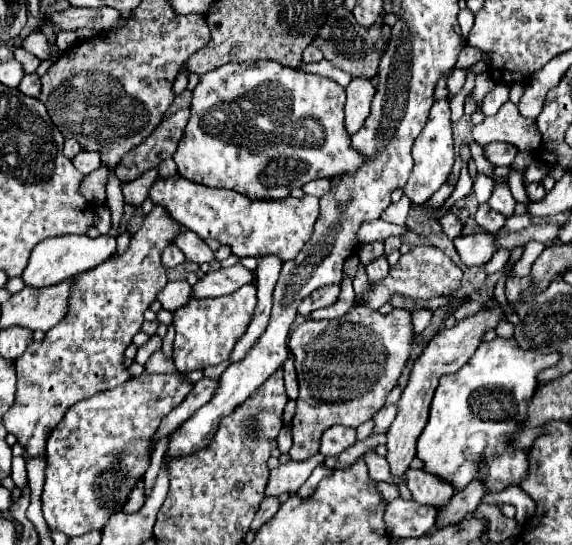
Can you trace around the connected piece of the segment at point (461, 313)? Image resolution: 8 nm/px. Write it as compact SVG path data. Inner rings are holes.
M469 301L469 303L465 303L463 307L459 307L459 309L455 311L455 319L461 321L461 319L465 319L465 317L477 315L481 309L483 309L483 305L481 305L479 301Z

